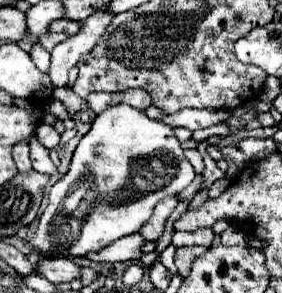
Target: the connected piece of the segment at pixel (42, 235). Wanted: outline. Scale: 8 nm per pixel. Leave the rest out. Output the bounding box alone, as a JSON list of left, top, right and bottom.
[30,104,194,256]

